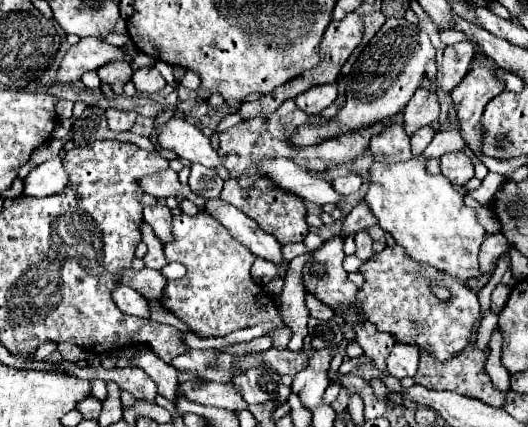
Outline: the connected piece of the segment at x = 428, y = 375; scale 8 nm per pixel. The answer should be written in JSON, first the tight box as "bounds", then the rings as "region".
{"bounds":[414,345,506,407],"region":[[[476,345],[474,347],[466,347],[460,355],[452,357],[450,361],[434,361],[434,357],[430,357],[428,353],[422,353],[420,367],[418,367],[418,373],[414,375],[414,381],[418,385],[422,385],[422,387],[428,387],[428,389],[454,391],[454,393],[460,393],[460,395],[466,395],[466,397],[480,399],[486,405],[502,407],[504,401],[506,401],[506,393],[500,393],[498,389],[494,389],[490,377],[486,375],[486,371],[484,371],[486,357],[488,357],[488,353],[480,351]]]}

